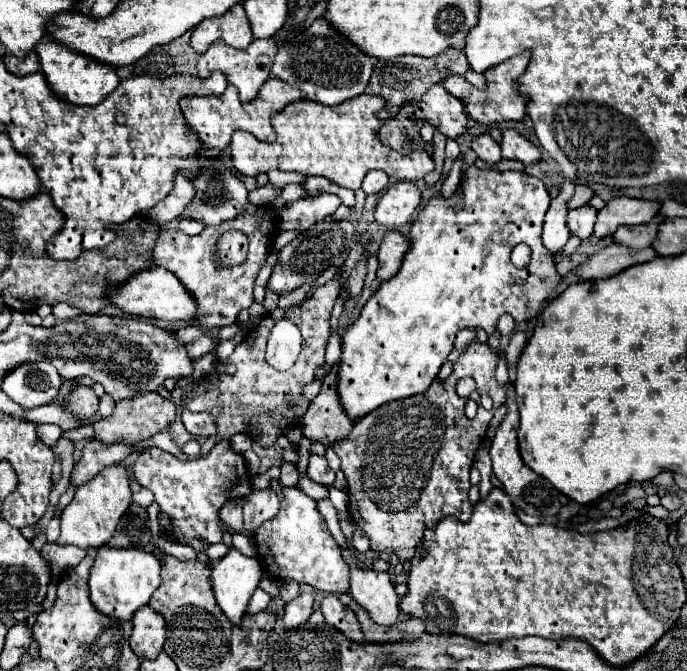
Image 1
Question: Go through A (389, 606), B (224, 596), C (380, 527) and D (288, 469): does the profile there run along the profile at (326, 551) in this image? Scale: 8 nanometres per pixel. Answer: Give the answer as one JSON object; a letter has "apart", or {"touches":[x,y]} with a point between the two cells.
{"A":{"touches":[348,567]},"B":{"touches":[261,564]},"C":"apart","D":{"touches":[286,484]}}

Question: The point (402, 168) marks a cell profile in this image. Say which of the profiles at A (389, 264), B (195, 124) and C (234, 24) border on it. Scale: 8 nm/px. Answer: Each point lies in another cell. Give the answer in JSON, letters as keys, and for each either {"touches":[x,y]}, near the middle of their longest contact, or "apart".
{"A":"apart","B":{"touches":[270,125]},"C":"apart"}

